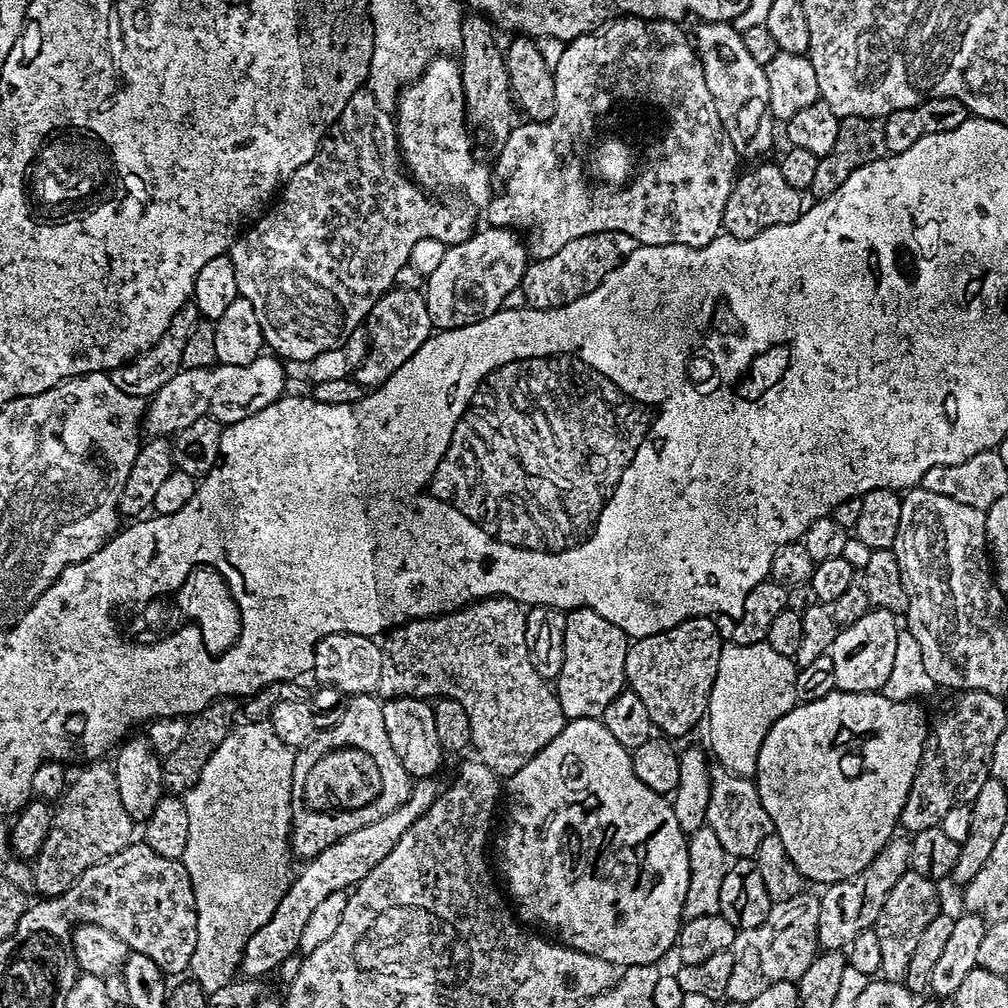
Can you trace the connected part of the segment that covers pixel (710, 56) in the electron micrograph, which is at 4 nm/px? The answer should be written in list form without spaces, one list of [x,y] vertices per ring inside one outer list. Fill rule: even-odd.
[[[701,21],[695,25],[692,41],[699,54],[706,77],[706,86],[723,119],[724,129],[741,157],[760,156],[772,144],[772,134],[762,130],[764,118],[769,115],[769,83],[762,64],[747,53],[743,33],[729,21]]]

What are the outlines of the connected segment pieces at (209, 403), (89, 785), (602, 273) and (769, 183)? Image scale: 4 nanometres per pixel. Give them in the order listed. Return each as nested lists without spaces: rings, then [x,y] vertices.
[[[262,354],[246,366],[226,366],[217,363],[211,368],[184,368],[162,390],[151,397],[142,421],[149,437],[175,437],[177,432],[194,426],[202,418],[209,416],[227,426],[250,414],[258,414],[266,406],[285,395],[285,361],[275,354]]]
[[[92,762],[85,768],[73,784],[71,781],[67,785],[61,808],[55,809],[50,834],[34,861],[36,888],[44,898],[66,895],[88,870],[117,856],[134,840],[134,821],[126,814],[122,798],[118,798],[115,771],[104,762]]]
[[[595,232],[582,234],[550,254],[550,258],[533,259],[520,283],[524,304],[529,308],[564,308],[570,302],[590,294],[616,267],[638,247],[630,234],[621,232]]]
[[[779,163],[760,164],[749,172],[741,171],[730,190],[730,198],[726,198],[723,231],[740,240],[754,238],[762,230],[775,224],[794,222],[804,211],[806,200],[803,200],[801,189],[790,186],[782,174]]]

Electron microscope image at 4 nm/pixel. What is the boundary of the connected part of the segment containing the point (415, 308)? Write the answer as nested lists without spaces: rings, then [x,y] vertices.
[[[393,286],[376,299],[376,304],[368,311],[366,328],[370,333],[368,352],[354,373],[355,380],[366,390],[378,388],[387,382],[427,342],[434,331],[423,291],[403,286]]]

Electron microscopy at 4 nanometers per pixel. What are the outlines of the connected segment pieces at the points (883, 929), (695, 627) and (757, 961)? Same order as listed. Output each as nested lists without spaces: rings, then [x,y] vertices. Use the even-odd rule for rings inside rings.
[[[909,870],[906,874],[902,874],[902,878],[898,878],[894,890],[886,894],[886,902],[882,902],[882,914],[878,914],[874,925],[882,953],[879,975],[883,979],[903,981],[922,930],[926,930],[926,926],[934,922],[934,918],[942,910],[940,892],[936,888],[939,888],[937,881],[922,878],[922,874]]]
[[[692,616],[670,630],[629,643],[624,678],[627,687],[642,698],[657,733],[669,738],[684,736],[705,719],[721,647],[720,632],[711,616]]]
[[[805,890],[786,902],[773,904],[766,922],[762,926],[739,929],[731,946],[734,958],[734,971],[730,973],[730,982],[726,986],[726,997],[734,1003],[745,1006],[758,994],[764,993],[774,982],[791,980],[799,982],[802,974],[810,967],[810,962],[818,954],[818,914],[820,913],[819,895]]]

